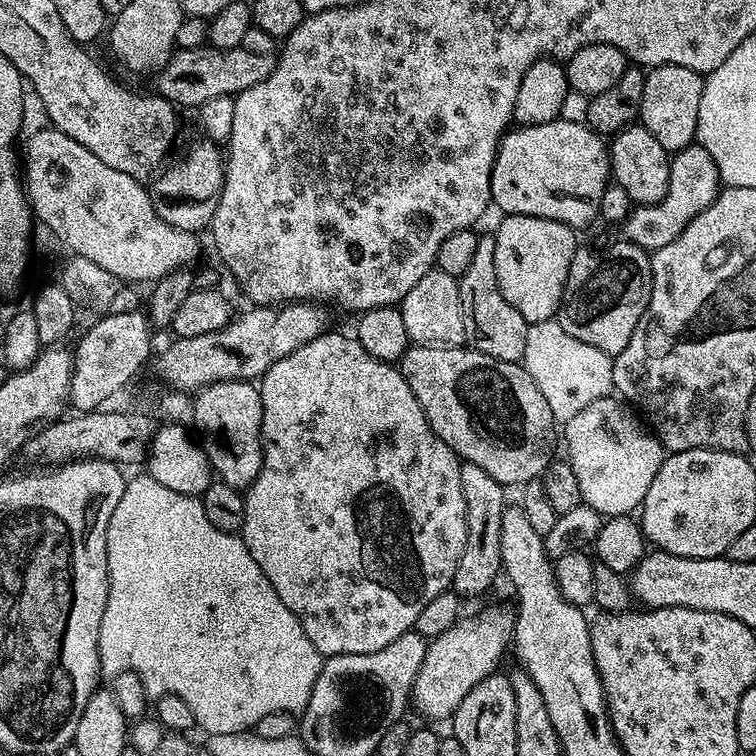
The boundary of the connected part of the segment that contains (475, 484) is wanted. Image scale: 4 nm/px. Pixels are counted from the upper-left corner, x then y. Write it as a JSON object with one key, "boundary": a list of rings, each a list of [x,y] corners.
{"boundary":[[[464,462],[460,465],[462,498],[466,502],[466,546],[454,570],[451,591],[461,598],[480,596],[501,575],[500,543],[502,542],[502,514],[506,507],[505,485],[499,484],[482,466]]]}

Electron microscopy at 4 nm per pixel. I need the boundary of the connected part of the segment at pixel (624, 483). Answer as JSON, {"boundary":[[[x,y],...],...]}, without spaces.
{"boundary":[[[615,395],[598,398],[598,402],[590,402],[586,410],[574,414],[574,418],[563,425],[562,440],[563,443],[564,440],[568,443],[566,459],[574,470],[574,478],[578,478],[581,501],[604,518],[626,516],[639,509],[646,498],[646,490],[650,490],[650,482],[654,482],[654,474],[658,474],[666,455],[660,437],[646,427],[645,421],[623,399]]]}

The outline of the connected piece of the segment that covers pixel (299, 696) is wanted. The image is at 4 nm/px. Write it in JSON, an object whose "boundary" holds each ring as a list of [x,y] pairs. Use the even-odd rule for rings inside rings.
{"boundary":[[[141,474],[127,481],[124,493],[114,506],[114,514],[110,514],[110,526],[106,530],[106,554],[108,555],[108,597],[106,610],[102,614],[102,626],[98,630],[98,654],[100,670],[106,677],[120,676],[123,672],[133,672],[140,679],[146,691],[157,698],[164,695],[176,695],[182,698],[196,719],[196,724],[205,728],[208,736],[218,734],[238,734],[255,729],[256,723],[266,714],[290,712],[303,713],[310,702],[310,694],[314,690],[314,682],[320,673],[322,657],[319,650],[306,638],[306,630],[302,630],[302,622],[290,610],[286,610],[286,602],[278,598],[278,590],[270,586],[270,578],[262,574],[258,562],[250,558],[250,550],[246,550],[243,539],[237,533],[223,532],[212,525],[206,518],[203,499],[178,494],[178,490],[170,490],[162,486],[162,482],[154,482],[154,478]]]}

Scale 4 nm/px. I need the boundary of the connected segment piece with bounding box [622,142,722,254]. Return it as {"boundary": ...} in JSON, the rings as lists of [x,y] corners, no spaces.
{"boundary":[[[693,142],[686,145],[681,152],[671,157],[671,161],[670,182],[660,203],[633,207],[632,213],[624,219],[622,225],[623,239],[629,244],[643,248],[649,254],[657,252],[662,246],[670,246],[670,242],[674,242],[674,238],[678,238],[678,234],[686,230],[688,223],[698,218],[698,214],[702,214],[702,210],[706,210],[706,206],[710,206],[722,190],[714,158],[706,154],[700,143]]]}

